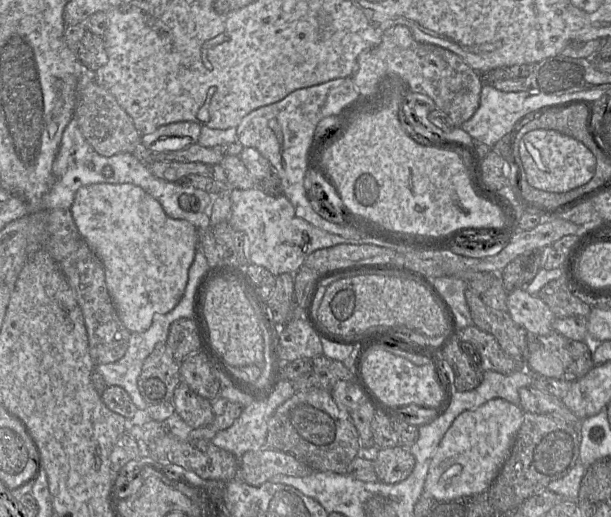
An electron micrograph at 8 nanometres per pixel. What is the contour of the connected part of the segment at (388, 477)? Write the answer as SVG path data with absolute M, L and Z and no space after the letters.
M402 446L379 449L374 467L379 481L395 484L405 480L414 470L415 457Z

